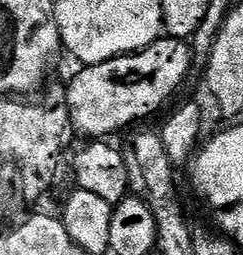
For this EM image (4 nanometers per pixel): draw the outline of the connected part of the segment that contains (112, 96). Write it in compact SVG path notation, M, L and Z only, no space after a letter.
M162 36L137 54L124 54L103 64L78 69L73 83L67 86L73 130L81 133L85 140L105 140L116 130L151 117L172 100L173 93L194 66L188 41Z

